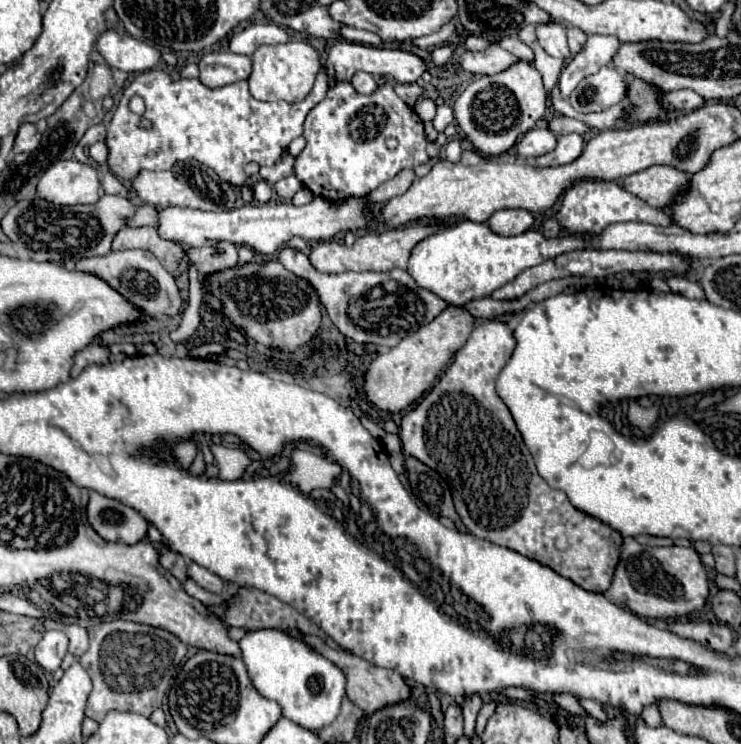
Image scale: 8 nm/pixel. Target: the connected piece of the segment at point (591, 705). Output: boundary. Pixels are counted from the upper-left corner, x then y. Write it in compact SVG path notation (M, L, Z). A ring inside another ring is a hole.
M579 700L581 702L581 706L586 709L586 712L590 715L595 717L596 719L600 720L600 722L605 722L608 718L606 713L604 712L602 706L593 701L593 700Z

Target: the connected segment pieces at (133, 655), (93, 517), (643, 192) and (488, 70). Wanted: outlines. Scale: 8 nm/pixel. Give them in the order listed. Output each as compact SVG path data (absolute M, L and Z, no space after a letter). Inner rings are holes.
M128 620L100 622L88 628L88 636L90 648L80 656L80 664L88 670L94 684L86 716L96 722L102 722L110 710L150 716L168 694L170 684L178 674L174 662L182 662L186 644L168 630Z
M90 492L88 520L94 530L110 542L136 544L144 540L148 532L148 520L140 512L98 492Z
M656 164L624 176L620 184L624 190L636 194L646 204L654 208L664 208L670 206L670 202L682 192L682 188L686 188L686 180L690 180L686 172L668 164Z
M494 44L484 52L464 52L460 58L460 68L472 74L498 74L508 70L516 62L520 62L518 56Z

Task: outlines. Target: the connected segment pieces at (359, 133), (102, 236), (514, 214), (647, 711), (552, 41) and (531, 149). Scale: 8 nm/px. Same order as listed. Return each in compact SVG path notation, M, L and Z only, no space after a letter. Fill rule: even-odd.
M336 82L326 98L318 102L304 122L304 138L306 148L294 158L294 170L298 180L314 194L330 198L330 200L344 200L350 196L366 196L370 190L378 188L378 184L394 178L404 168L416 168L428 162L426 154L426 134L424 124L418 114L398 98L392 84L378 88L372 94L360 94L352 88L350 82ZM394 136L398 140L396 150L386 148L386 138Z
M104 194L96 204L88 206L56 206L36 196L34 200L20 200L6 212L2 218L2 232L16 246L20 258L38 262L62 262L66 258L80 260L108 254L114 232L118 232L134 212L136 206L128 198L110 194Z
M500 210L486 220L490 230L500 236L522 234L532 226L532 222L534 222L534 216L528 210Z
M646 706L646 708L642 710L640 718L642 718L648 726L652 726L652 728L656 728L656 726L660 726L660 724L662 724L662 722L660 722L660 714L658 714L658 708L656 708L656 706Z
M560 22L536 24L536 36L546 54L562 60L568 60L572 56L566 46L566 26L562 26Z
M536 126L530 132L524 134L524 138L518 142L518 154L522 158L536 158L556 148L556 134L548 126Z

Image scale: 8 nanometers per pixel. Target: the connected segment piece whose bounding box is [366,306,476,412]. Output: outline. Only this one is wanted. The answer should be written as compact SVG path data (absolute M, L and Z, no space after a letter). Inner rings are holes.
M448 306L430 324L422 326L408 338L402 338L398 346L382 350L370 364L366 374L366 394L380 408L388 412L400 412L414 400L420 400L438 380L442 368L448 366L450 358L462 344L466 344L470 332L476 326L476 318L464 306Z

